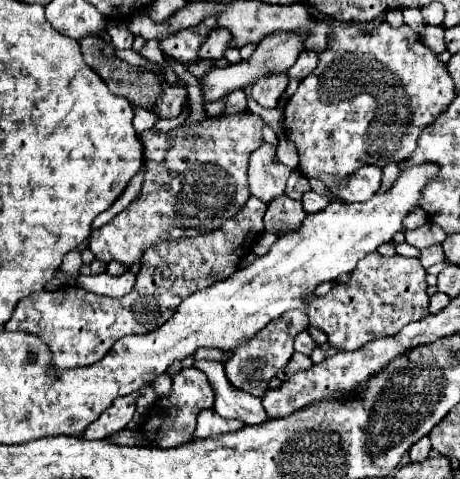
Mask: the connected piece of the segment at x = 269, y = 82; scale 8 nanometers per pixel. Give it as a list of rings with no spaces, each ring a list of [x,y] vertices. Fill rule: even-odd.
[[[281,72],[279,76],[265,76],[263,80],[257,80],[251,88],[251,96],[253,100],[263,106],[263,108],[275,108],[279,98],[283,96],[285,88],[287,88],[289,76],[287,72]]]

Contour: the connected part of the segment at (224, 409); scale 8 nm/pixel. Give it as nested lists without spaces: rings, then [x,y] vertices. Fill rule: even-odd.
[[[199,360],[195,362],[207,380],[211,380],[211,388],[215,392],[215,412],[225,418],[237,418],[245,424],[261,424],[267,420],[263,404],[259,398],[235,388],[223,370],[221,362],[215,360]]]

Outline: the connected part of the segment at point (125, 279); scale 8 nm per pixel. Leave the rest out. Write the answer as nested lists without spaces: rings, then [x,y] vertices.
[[[127,270],[121,276],[107,276],[107,274],[97,274],[97,276],[79,276],[77,284],[85,288],[87,292],[95,292],[101,296],[111,296],[111,298],[121,298],[129,294],[135,286],[135,274]]]

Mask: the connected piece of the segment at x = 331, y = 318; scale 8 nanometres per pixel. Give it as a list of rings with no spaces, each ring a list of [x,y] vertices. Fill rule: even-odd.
[[[379,252],[365,256],[353,270],[349,282],[335,284],[325,296],[307,294],[303,298],[303,310],[309,318],[309,326],[323,330],[329,344],[339,350],[357,350],[375,338],[395,336],[409,322],[427,316],[427,304],[429,296],[425,268],[421,262],[399,254],[387,258]]]

